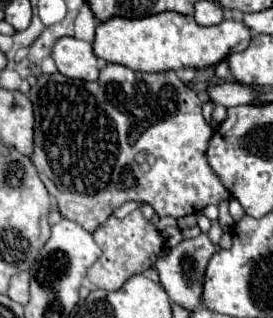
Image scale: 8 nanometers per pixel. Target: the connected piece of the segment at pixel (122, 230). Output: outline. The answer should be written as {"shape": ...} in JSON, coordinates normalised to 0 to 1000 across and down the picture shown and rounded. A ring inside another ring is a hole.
{"shape":[[[513,657],[469,670],[462,682],[403,682],[381,708],[344,726],[344,758],[374,783],[374,808],[322,846],[322,877],[337,896],[381,915],[432,915],[469,871],[498,858],[527,858],[557,840],[557,802],[586,796],[601,777],[601,752],[571,708],[542,695]]]}

